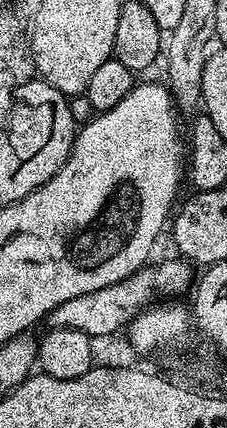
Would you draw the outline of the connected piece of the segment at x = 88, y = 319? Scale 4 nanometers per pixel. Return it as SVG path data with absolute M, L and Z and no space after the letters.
M173 256L167 261L160 262L159 265L154 265L155 263L143 265L120 283L100 287L100 291L76 295L76 299L60 303L60 307L56 307L48 315L49 328L84 331L91 339L110 337L117 329L125 330L131 321L138 318L143 309L149 309L159 299L182 299L186 292L186 296L191 292L195 284L196 269L191 262L181 256Z

